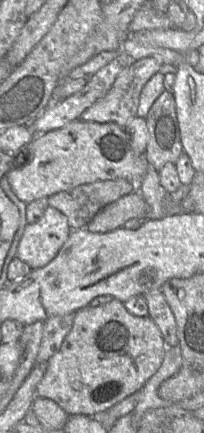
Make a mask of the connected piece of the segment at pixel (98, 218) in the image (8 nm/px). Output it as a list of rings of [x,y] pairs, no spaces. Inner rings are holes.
[[[132,192],[103,207],[87,224],[94,233],[106,233],[120,228],[132,218],[147,219],[149,206],[139,192]]]

